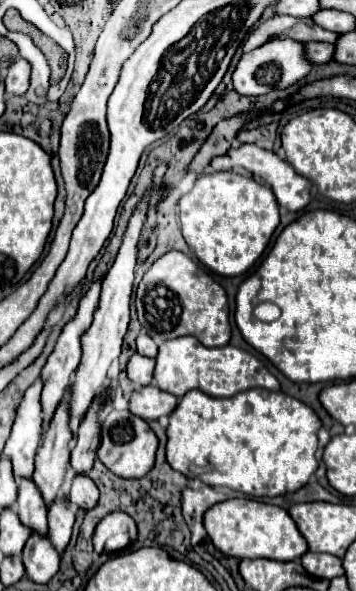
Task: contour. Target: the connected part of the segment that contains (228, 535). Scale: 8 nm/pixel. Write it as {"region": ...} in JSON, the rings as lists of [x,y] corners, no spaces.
{"region":[[[227,499],[213,505],[205,513],[205,529],[221,553],[239,559],[265,557],[277,561],[293,561],[309,551],[305,537],[299,533],[297,525],[291,521],[291,515],[283,507],[255,499]]]}

